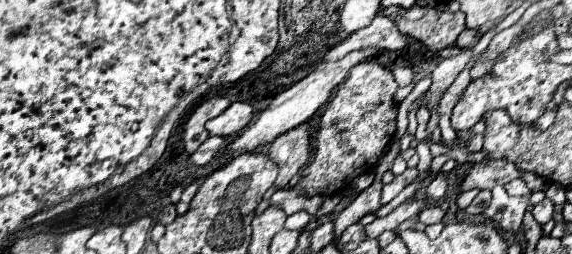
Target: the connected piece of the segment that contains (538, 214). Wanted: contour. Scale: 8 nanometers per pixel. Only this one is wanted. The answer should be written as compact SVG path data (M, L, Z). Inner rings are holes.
M543 199L539 205L533 207L533 217L539 225L545 225L549 219L553 219L553 203L551 199Z

